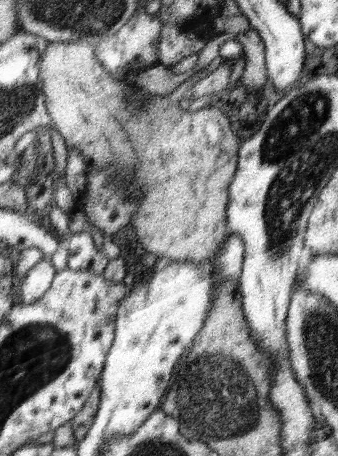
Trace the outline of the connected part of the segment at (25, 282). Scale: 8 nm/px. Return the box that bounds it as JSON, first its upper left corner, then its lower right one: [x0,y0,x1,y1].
[20,256,56,305]

